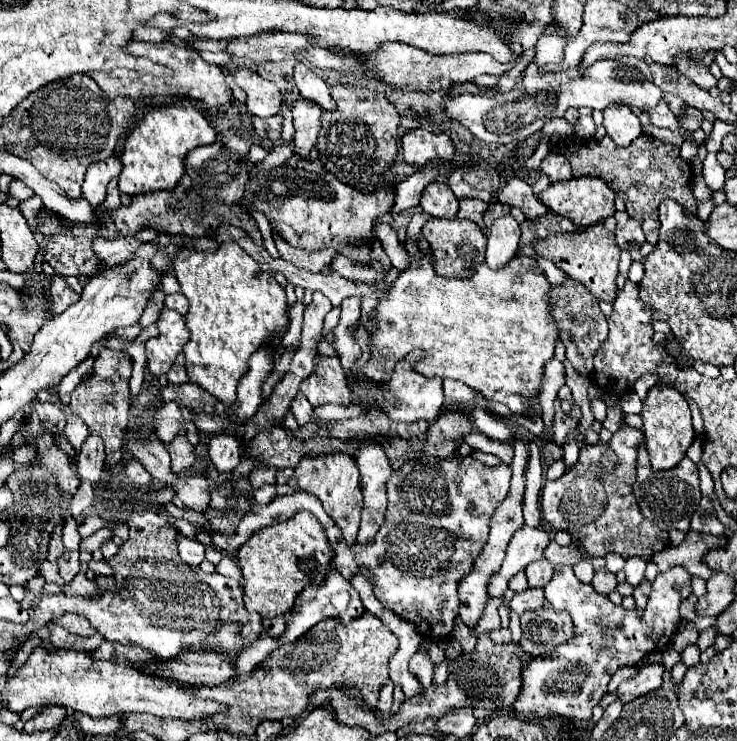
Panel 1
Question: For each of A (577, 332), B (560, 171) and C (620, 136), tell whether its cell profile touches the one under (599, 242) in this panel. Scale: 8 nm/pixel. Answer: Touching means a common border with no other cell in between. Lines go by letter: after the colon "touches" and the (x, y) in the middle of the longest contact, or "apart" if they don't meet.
A: touches (584, 286)
B: apart
C: apart

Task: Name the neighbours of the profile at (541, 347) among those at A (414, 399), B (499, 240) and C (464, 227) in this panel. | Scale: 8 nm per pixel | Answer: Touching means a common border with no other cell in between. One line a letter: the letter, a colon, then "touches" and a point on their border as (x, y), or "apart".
A: touches (414, 366)
B: touches (499, 268)
C: touches (452, 276)

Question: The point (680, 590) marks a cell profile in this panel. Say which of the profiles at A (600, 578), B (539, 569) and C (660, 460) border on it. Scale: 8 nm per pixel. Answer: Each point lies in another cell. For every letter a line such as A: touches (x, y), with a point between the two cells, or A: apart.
A: touches (597, 590)
B: touches (551, 577)
C: apart

